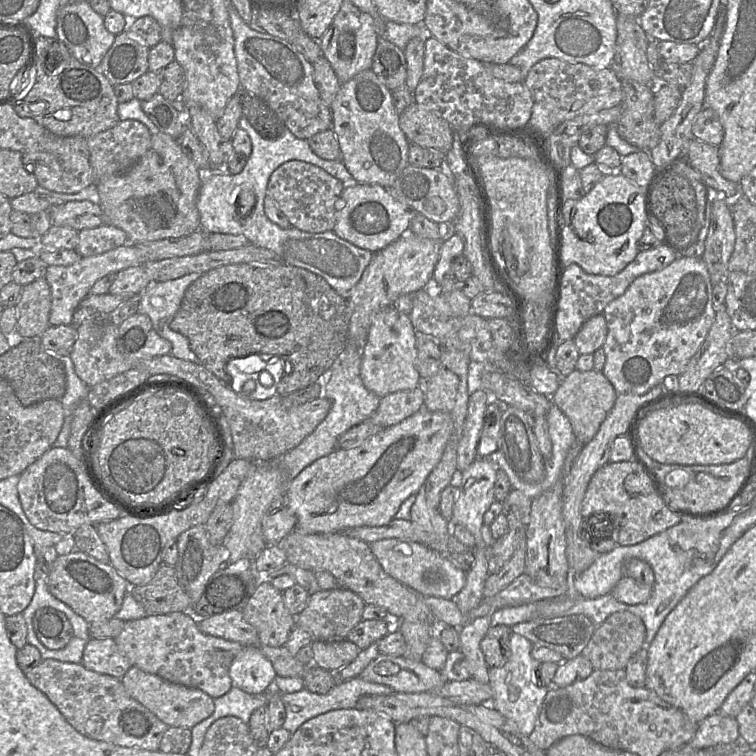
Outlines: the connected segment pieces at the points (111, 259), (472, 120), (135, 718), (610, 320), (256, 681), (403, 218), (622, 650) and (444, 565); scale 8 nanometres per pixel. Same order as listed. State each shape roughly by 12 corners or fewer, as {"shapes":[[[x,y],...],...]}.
{"shapes":[[[127,243],[69,266],[48,266],[50,325],[72,324],[92,286],[148,261]],[[438,39],[424,40],[413,93],[391,91],[442,117],[463,146],[527,136],[534,100],[523,82]],[[43,659],[24,674],[81,735],[159,751],[169,726],[120,679]],[[679,255],[605,307],[602,374],[642,395],[680,376],[715,319]],[[256,645],[233,659],[234,686],[252,695],[268,692],[277,677]],[[344,187],[332,230],[372,253],[409,232],[416,211],[387,188]],[[630,611],[598,626],[582,651],[594,670],[621,670],[646,628]],[[411,540],[370,548],[388,575],[422,595],[452,599],[466,572]]]}

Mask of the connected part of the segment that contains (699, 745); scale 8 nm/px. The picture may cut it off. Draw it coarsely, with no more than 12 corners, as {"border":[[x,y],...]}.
{"border":[[714,712],[699,723],[695,749],[738,743],[736,718]]}

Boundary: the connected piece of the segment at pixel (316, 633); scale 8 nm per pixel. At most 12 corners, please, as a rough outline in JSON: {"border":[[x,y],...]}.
{"border":[[341,587],[308,597],[296,626],[312,640],[346,639],[366,603]]}

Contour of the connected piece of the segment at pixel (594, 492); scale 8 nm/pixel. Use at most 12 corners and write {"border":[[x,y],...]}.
{"border":[[638,460],[608,462],[581,506],[584,529],[620,546],[691,517],[669,509]]}

